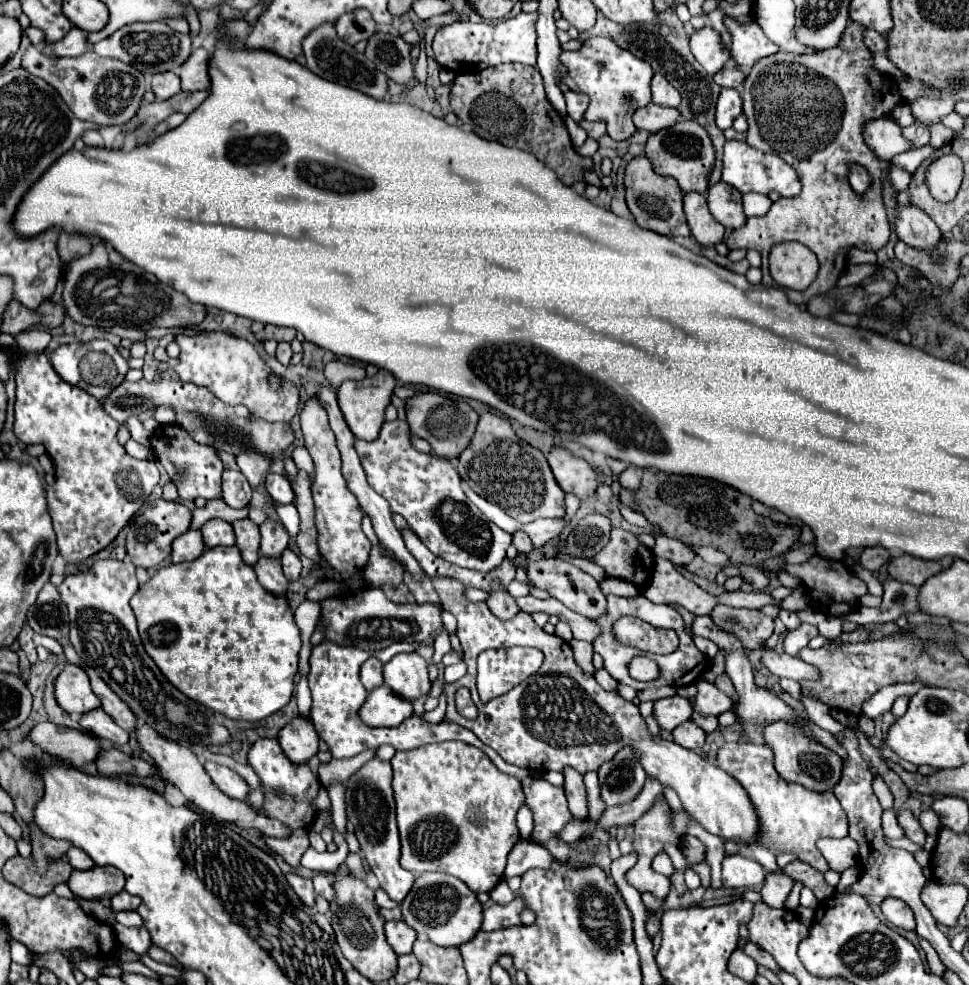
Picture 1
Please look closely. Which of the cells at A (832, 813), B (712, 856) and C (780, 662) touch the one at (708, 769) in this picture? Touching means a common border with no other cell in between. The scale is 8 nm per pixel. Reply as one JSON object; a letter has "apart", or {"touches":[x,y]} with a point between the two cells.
{"A":{"touches":[747,793]},"B":{"touches":[707,830]},"C":"apart"}

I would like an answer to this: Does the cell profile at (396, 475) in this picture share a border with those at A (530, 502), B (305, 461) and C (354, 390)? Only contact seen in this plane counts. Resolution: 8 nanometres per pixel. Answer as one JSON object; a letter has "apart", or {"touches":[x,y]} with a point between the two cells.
{"A":{"touches":[460,476]},"B":"apart","C":{"touches":[372,439]}}

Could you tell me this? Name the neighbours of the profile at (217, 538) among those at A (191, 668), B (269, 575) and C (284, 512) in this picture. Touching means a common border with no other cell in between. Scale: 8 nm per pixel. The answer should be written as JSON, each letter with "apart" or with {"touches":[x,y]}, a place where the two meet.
{"A":{"touches":[220,545]},"B":"apart","C":"apart"}

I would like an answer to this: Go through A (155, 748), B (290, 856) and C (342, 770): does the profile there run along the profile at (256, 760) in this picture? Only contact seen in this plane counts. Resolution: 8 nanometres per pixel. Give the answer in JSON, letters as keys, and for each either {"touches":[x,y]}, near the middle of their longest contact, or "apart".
{"A":{"touches":[276,819]},"B":{"touches":[300,829]},"C":{"touches":[319,779]}}

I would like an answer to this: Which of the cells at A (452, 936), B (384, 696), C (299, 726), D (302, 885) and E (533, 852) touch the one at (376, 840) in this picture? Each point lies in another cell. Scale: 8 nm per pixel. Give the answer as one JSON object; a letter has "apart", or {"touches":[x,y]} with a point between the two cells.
{"A":{"touches":[409,890]},"B":"apart","C":"apart","D":"apart","E":"apart"}

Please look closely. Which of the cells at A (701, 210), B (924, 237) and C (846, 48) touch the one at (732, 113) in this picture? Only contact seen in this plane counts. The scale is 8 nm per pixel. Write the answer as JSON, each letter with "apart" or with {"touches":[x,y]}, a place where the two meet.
{"A":"apart","B":"apart","C":{"touches":[742,101]}}

